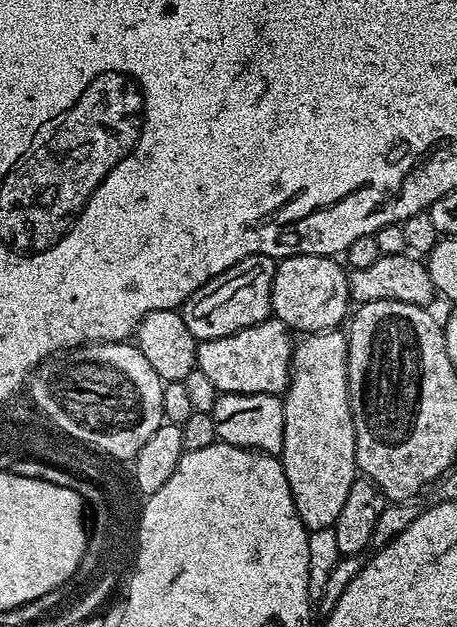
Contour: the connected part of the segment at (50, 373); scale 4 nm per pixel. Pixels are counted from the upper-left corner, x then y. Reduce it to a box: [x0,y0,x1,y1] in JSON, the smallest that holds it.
[27,341,165,456]

